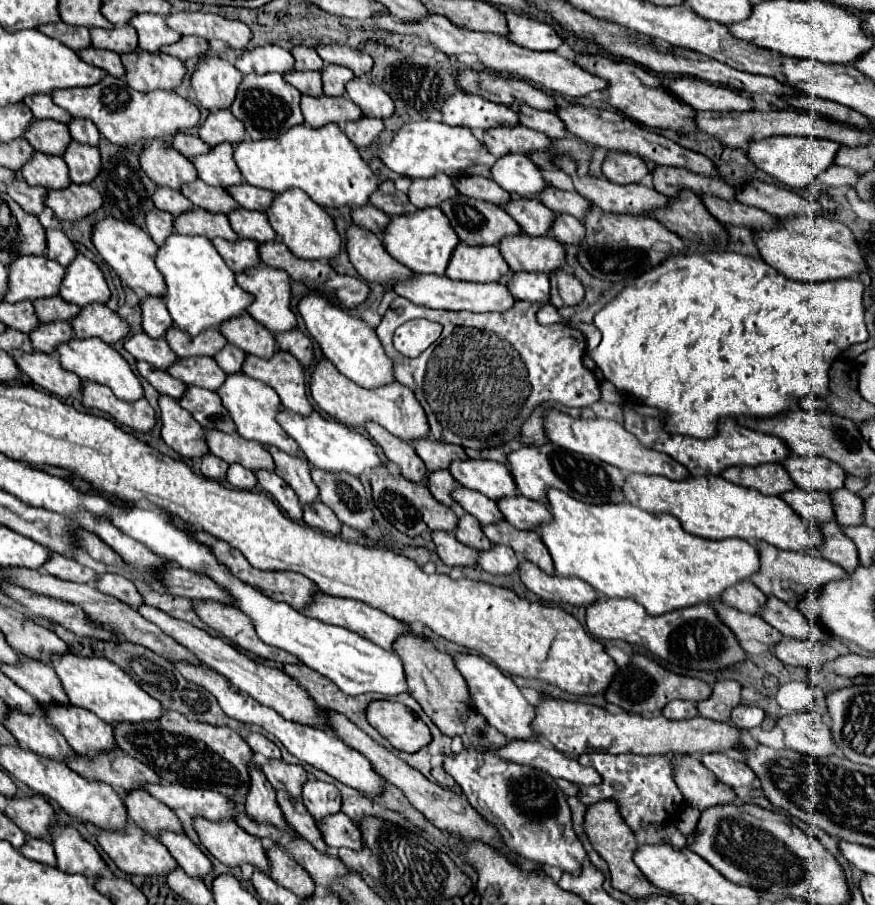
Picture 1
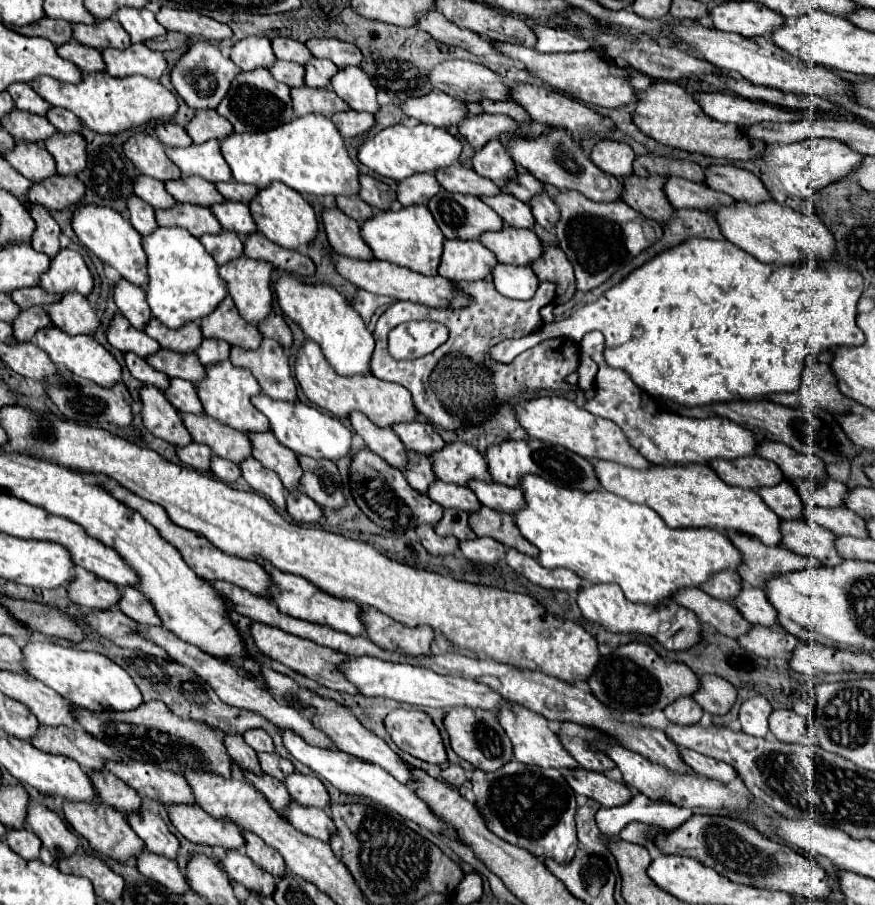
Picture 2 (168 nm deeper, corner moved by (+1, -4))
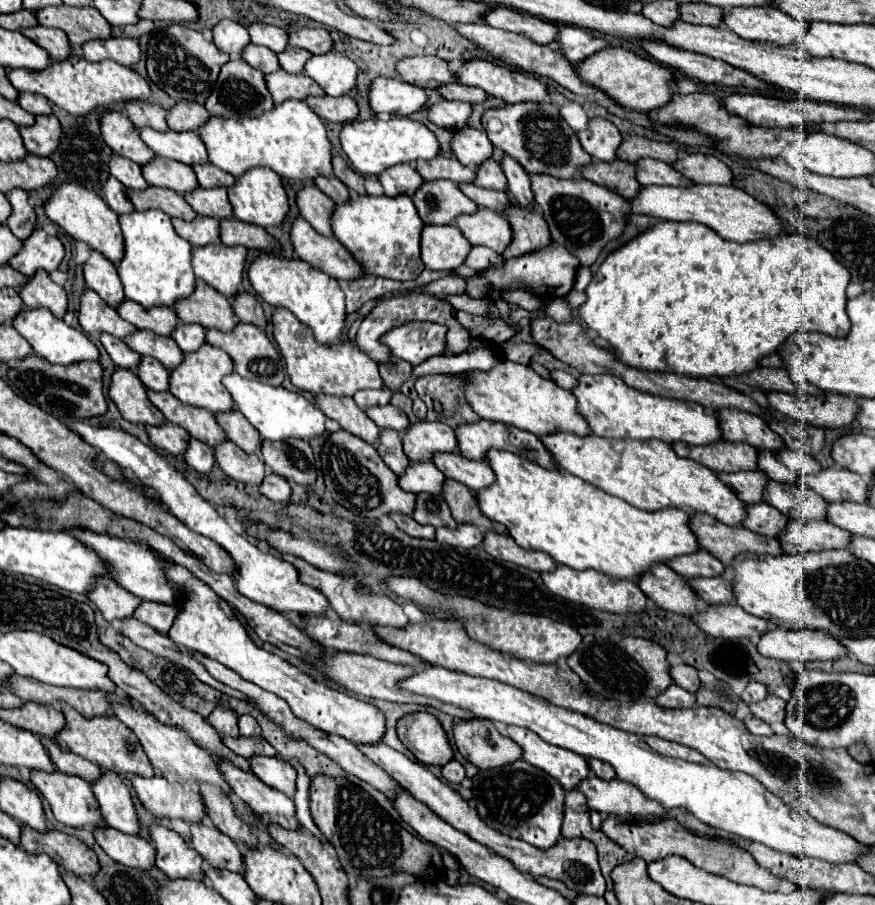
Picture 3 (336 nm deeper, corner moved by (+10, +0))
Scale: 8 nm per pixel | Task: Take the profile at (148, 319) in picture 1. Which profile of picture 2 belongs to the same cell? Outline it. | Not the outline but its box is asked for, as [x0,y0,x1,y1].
[115,279,151,331]

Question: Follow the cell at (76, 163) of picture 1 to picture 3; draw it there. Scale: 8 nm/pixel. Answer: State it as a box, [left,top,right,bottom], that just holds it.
[20,115,60,157]

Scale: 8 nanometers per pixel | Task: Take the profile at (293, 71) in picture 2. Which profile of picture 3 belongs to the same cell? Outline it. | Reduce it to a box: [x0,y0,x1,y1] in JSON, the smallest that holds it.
[242,43,280,73]

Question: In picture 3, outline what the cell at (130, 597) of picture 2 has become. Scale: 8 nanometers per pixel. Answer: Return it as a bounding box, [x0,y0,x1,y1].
[134,601,176,633]

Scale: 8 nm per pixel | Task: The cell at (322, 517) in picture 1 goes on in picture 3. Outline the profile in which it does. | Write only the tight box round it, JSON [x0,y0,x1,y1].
[258,473,292,503]

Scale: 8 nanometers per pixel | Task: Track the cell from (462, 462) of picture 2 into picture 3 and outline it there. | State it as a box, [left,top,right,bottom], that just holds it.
[402,421,456,461]

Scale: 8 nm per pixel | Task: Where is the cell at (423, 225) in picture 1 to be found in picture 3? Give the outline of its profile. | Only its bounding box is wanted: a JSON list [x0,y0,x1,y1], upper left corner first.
[330,195,424,281]

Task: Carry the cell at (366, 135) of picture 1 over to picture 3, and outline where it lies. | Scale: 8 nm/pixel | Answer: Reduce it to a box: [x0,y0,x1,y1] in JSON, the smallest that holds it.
[306,95,358,123]

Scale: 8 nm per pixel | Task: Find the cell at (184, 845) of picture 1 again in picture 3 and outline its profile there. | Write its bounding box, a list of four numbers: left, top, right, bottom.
[92,767,138,835]

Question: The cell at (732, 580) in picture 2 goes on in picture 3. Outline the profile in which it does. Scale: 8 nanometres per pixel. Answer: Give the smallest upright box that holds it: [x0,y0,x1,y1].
[666,549,724,579]

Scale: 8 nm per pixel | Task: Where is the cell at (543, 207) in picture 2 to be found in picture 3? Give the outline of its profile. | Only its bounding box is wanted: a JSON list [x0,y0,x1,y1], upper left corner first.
[500,155,536,207]

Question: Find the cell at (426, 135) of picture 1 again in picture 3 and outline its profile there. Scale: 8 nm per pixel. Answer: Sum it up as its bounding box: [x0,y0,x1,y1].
[340,117,440,175]

